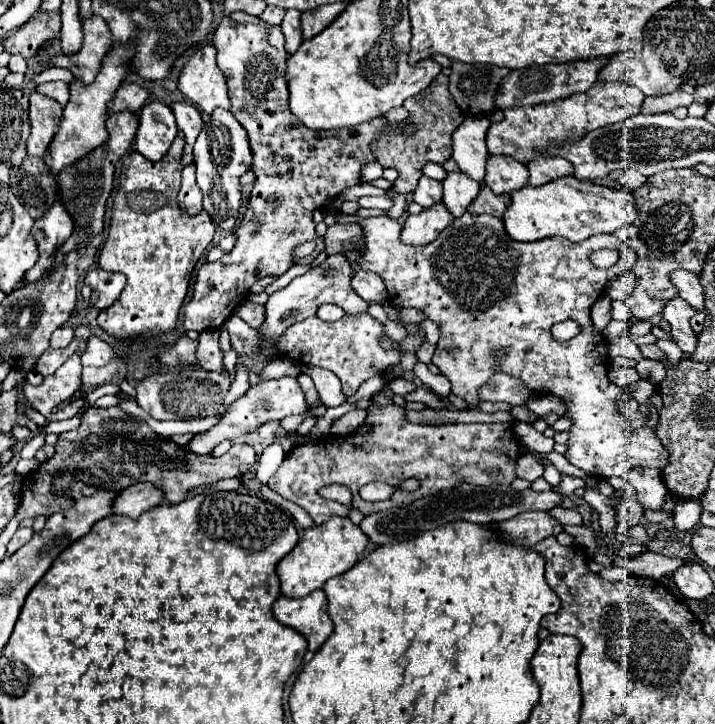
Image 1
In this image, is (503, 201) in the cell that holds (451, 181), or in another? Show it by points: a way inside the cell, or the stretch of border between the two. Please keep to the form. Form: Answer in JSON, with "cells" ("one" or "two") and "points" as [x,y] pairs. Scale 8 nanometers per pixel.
{"cells":"two","points":[[468,211],[468,207],[471,205],[471,202],[473,202],[473,200],[477,198],[479,192],[482,190],[483,184]]}

